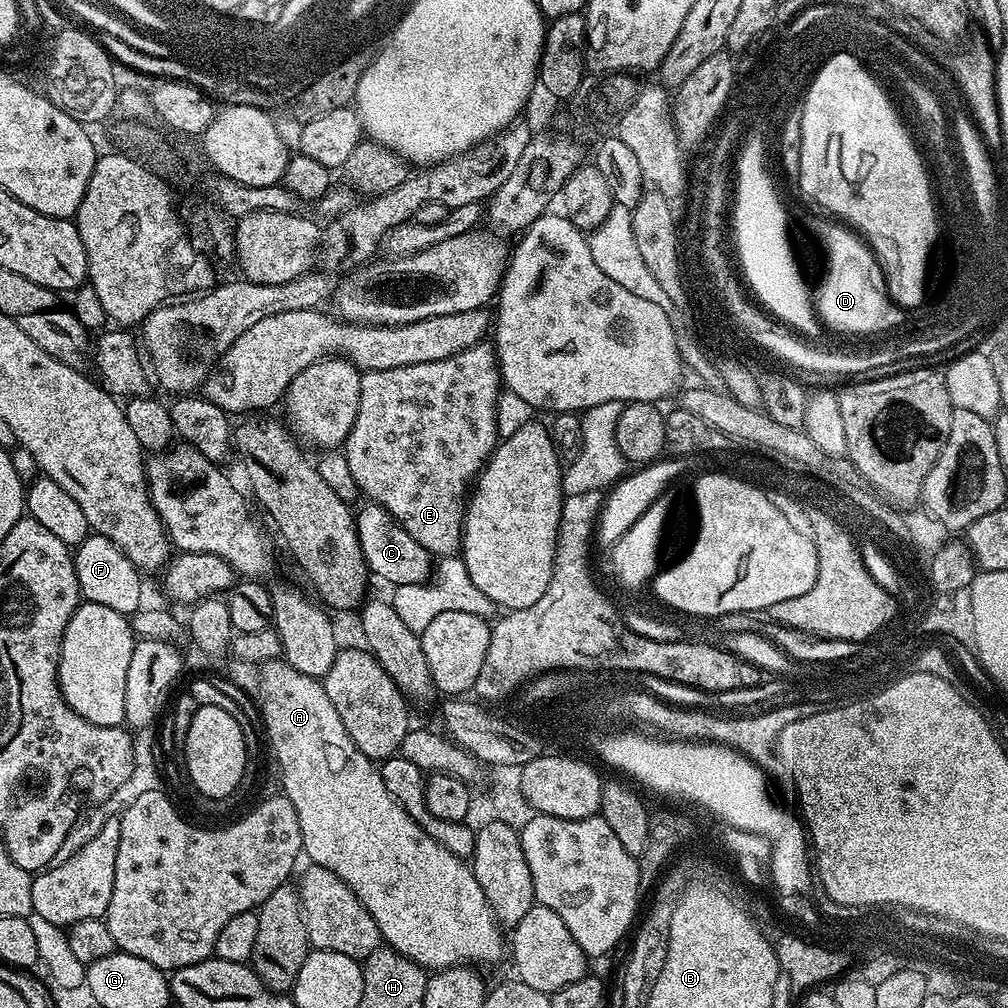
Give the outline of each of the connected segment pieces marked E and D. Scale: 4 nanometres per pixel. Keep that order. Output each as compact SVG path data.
M487 343L475 344L470 350L462 350L462 354L454 354L450 358L442 358L442 362L418 362L418 366L398 366L398 370L374 370L363 373L360 377L360 397L358 398L358 418L354 418L354 426L342 445L344 460L348 463L348 472L352 480L365 492L367 499L373 504L380 504L393 518L433 557L456 556L461 551L460 537L464 535L464 509L470 485L480 474L480 469L487 464L501 439L496 425L496 403L502 391L500 366L496 363L496 354Z
M752 140L752 148L747 148L747 152L744 152L744 164L741 165L741 171L734 174L734 181L737 184L736 205L731 205L730 222L732 218L732 232L736 235L736 256L740 259L740 268L744 271L749 286L752 287L751 295L776 320L784 325L797 324L798 330L803 333L815 332L820 323L831 323L836 324L837 328L851 328L853 331L876 334L903 322L905 309L893 300L889 281L880 268L880 263L876 261L871 247L851 227L831 219L816 220L812 224L812 232L824 251L824 277L816 288L816 312L820 317L816 316L812 309L812 292L800 273L796 252L788 241L788 216L784 213L784 204L780 201L779 194L776 193L777 185L770 178L766 178L764 172L760 172L760 140Z

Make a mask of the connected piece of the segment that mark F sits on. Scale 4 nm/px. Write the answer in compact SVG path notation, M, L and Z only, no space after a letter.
M88 535L81 544L75 545L74 559L80 594L87 603L110 606L110 610L118 610L127 617L140 611L140 599L144 596L144 588L140 585L141 569L135 568L123 550L114 542L110 542L110 538Z

